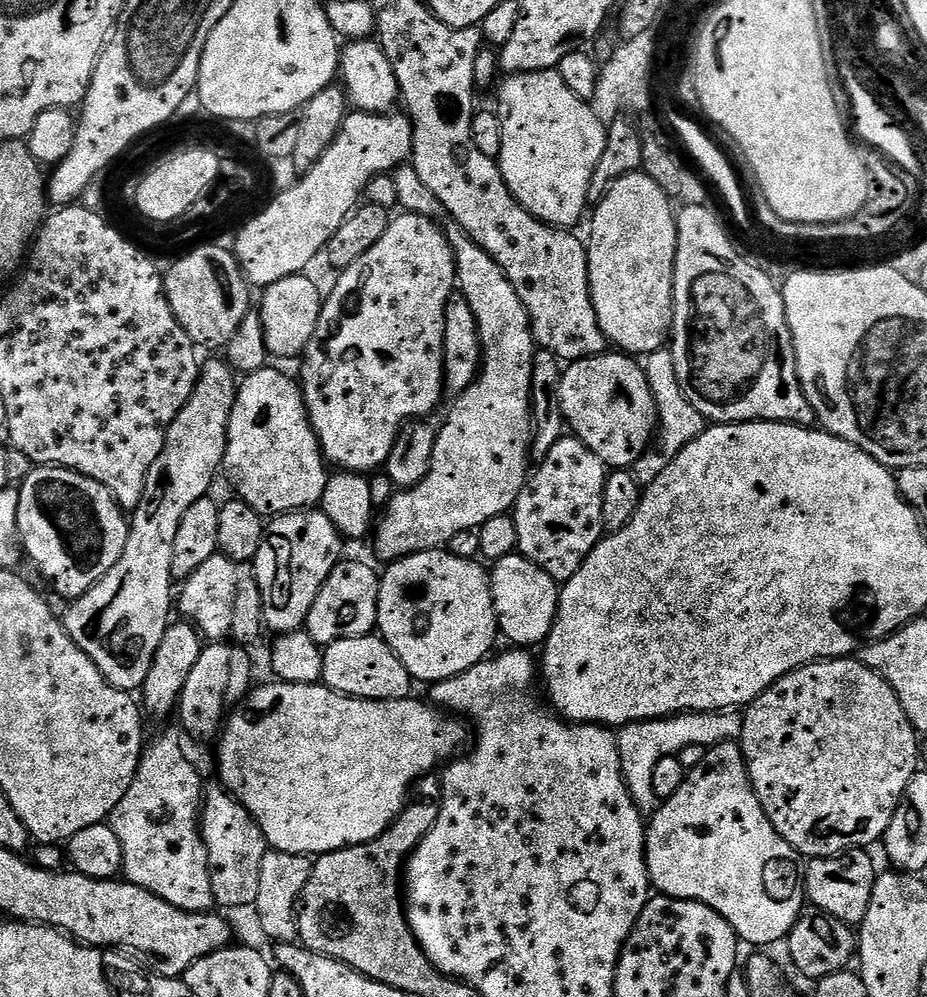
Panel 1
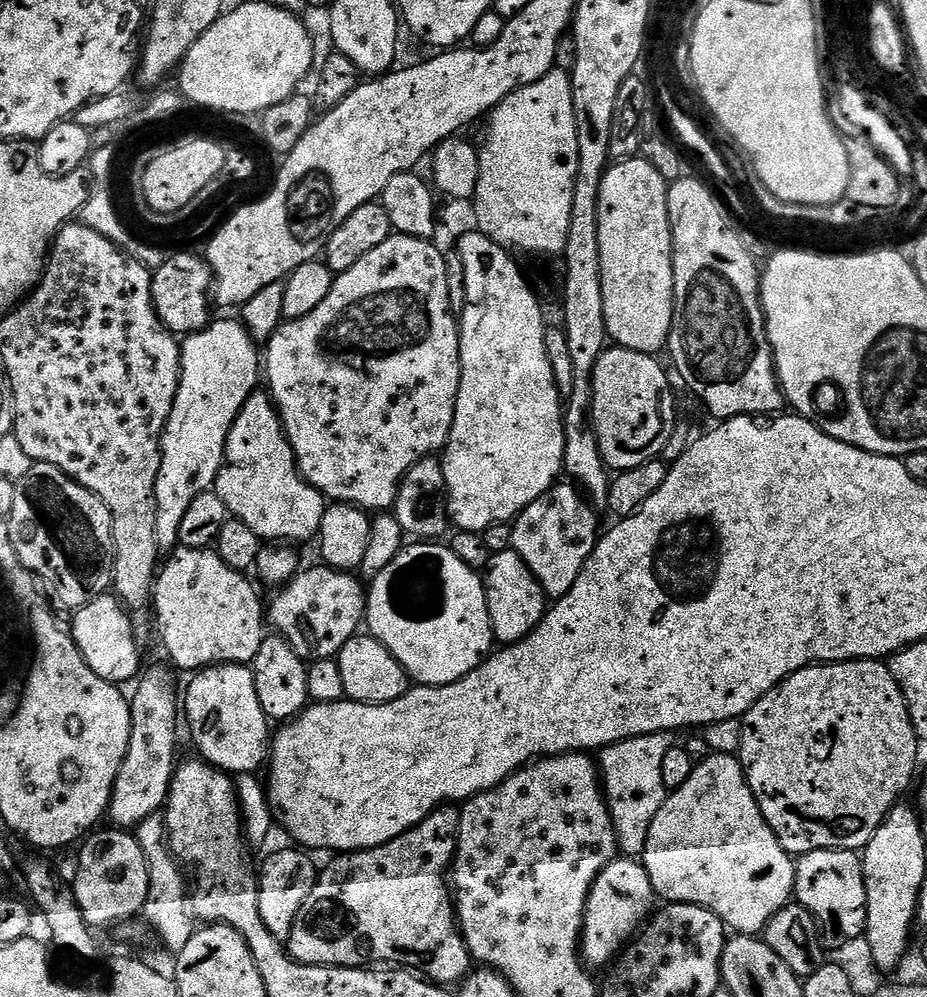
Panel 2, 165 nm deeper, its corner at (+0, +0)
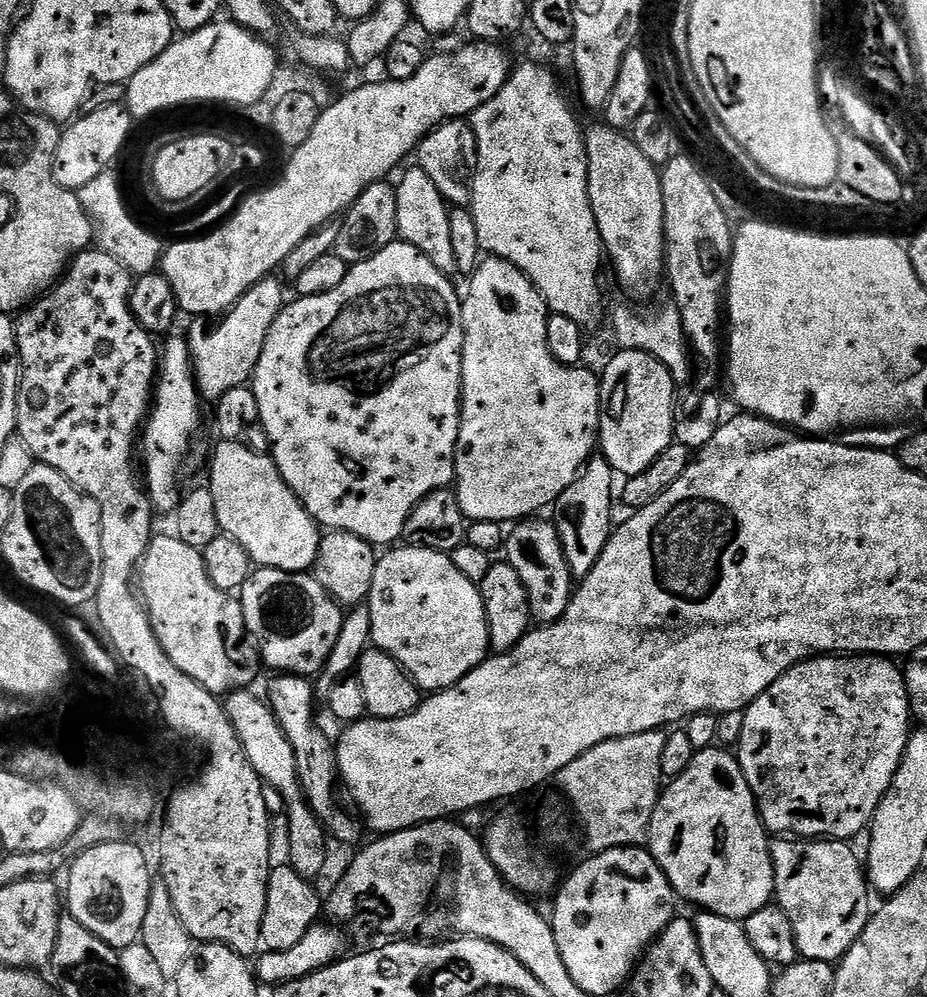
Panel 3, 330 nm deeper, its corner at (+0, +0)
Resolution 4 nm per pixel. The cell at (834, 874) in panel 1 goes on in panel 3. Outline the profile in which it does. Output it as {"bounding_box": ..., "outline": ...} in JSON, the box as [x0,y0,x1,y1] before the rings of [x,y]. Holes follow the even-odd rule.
{"bounding_box":[771,838,874,962],"outline":[[[776,838],[771,841],[772,869],[776,871],[775,903],[792,920],[796,931],[796,945],[805,960],[839,962],[858,942],[862,930],[866,930],[874,911],[868,901],[870,885],[865,865],[856,857],[851,843],[842,840],[809,840],[807,838]]]}

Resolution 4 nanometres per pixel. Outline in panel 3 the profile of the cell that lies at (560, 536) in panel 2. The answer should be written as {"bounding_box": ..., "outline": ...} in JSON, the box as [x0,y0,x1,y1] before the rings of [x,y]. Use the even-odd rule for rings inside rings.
{"bounding_box":[506,518,574,626],"outline":[[[525,518],[506,536],[506,562],[518,570],[518,576],[528,591],[528,604],[532,607],[532,618],[543,626],[560,620],[566,614],[574,595],[574,577],[564,553],[560,531],[551,519]]]}

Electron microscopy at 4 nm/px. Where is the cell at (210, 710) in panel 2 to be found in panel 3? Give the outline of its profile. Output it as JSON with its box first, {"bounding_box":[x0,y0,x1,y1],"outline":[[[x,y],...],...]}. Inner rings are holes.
{"bounding_box":[226,690,330,878],"outline":[[[237,690],[227,697],[226,711],[246,750],[250,766],[254,766],[254,770],[269,789],[276,788],[277,794],[284,799],[284,804],[288,807],[286,817],[290,830],[290,867],[300,876],[317,878],[316,876],[323,874],[324,867],[328,864],[330,837],[324,823],[317,818],[312,807],[308,805],[308,799],[304,797],[304,787],[300,785],[300,770],[292,744],[286,738],[280,723],[276,721],[271,707],[261,697],[260,700],[252,690]]]}

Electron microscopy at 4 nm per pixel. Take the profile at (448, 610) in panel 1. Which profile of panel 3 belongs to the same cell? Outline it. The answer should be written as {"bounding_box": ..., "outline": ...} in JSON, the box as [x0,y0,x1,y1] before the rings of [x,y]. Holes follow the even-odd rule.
{"bounding_box":[366,546,490,693],"outline":[[[396,546],[385,552],[388,553],[376,561],[374,582],[366,601],[368,620],[372,623],[371,643],[389,652],[425,693],[452,688],[490,655],[488,615],[479,587],[462,575],[447,552],[411,546]]]}

